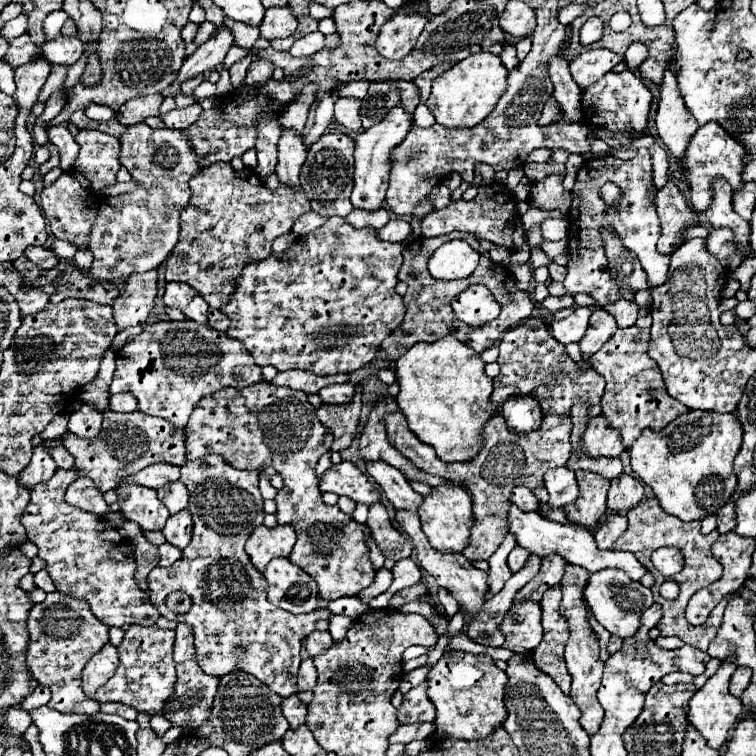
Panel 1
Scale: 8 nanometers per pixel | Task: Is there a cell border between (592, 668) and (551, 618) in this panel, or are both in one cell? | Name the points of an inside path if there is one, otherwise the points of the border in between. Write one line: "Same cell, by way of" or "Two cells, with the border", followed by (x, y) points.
Two cells, with the border (562, 593), (560, 613), (568, 621), (570, 630), (570, 638), (565, 648), (564, 659), (568, 673), (571, 675), (571, 686)

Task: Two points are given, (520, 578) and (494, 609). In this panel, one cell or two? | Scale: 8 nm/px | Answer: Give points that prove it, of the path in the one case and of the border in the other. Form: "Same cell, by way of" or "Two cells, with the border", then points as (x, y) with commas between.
Same cell, by way of (506, 595)

